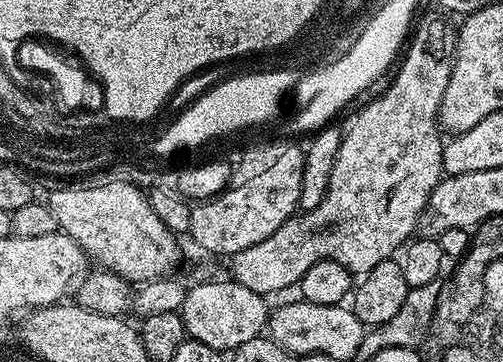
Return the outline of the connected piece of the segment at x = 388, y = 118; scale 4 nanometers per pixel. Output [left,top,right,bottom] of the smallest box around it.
[230,19,456,297]

